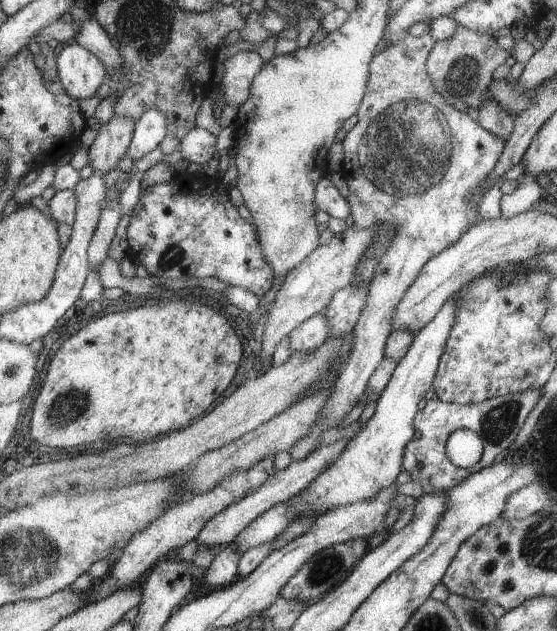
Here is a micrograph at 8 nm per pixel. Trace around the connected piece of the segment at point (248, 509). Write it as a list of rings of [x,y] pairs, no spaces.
[[[339,439],[331,445],[321,445],[315,452],[311,453],[305,460],[293,460],[291,465],[284,471],[273,473],[255,492],[245,496],[239,502],[223,509],[210,521],[205,523],[203,530],[197,535],[196,541],[201,546],[218,547],[231,544],[257,517],[268,512],[275,505],[285,504],[293,497],[301,494],[318,476],[325,472],[348,448],[350,440]]]

